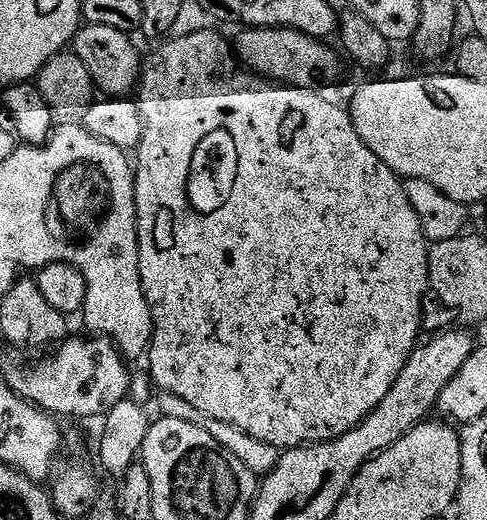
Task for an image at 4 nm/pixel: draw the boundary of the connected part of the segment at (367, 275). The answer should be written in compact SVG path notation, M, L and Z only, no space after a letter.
M194 31L191 35L186 35L183 39L175 41L171 47L166 47L162 51L162 56L155 61L154 67L147 66L142 72L140 86L136 91L136 99L139 111L142 112L142 143L136 149L138 163L136 159L136 170L134 172L134 204L138 214L138 256L140 257L140 277L142 278L142 288L144 297L150 306L152 321L154 322L154 338L152 346L148 352L150 367L148 374L154 381L155 388L159 392L184 397L188 405L196 405L200 413L208 413L216 421L224 421L224 425L232 425L248 437L256 437L256 441L268 441L268 445L279 449L289 449L291 447L308 447L312 443L327 443L333 439L344 437L352 429L364 422L388 397L388 391L396 385L396 379L404 369L406 362L410 360L410 354L415 347L419 346L418 330L422 327L422 302L430 291L430 247L424 229L420 225L420 217L416 217L416 209L412 209L412 201L408 201L403 180L364 141L360 141L360 133L356 133L354 123L350 120L349 110L345 106L337 107L334 103L329 103L319 92L314 89L302 87L288 87L285 85L262 85L255 91L221 91L214 87L210 80L210 74L218 71L226 63L226 58L232 55L232 47L226 44L226 39L218 31Z

